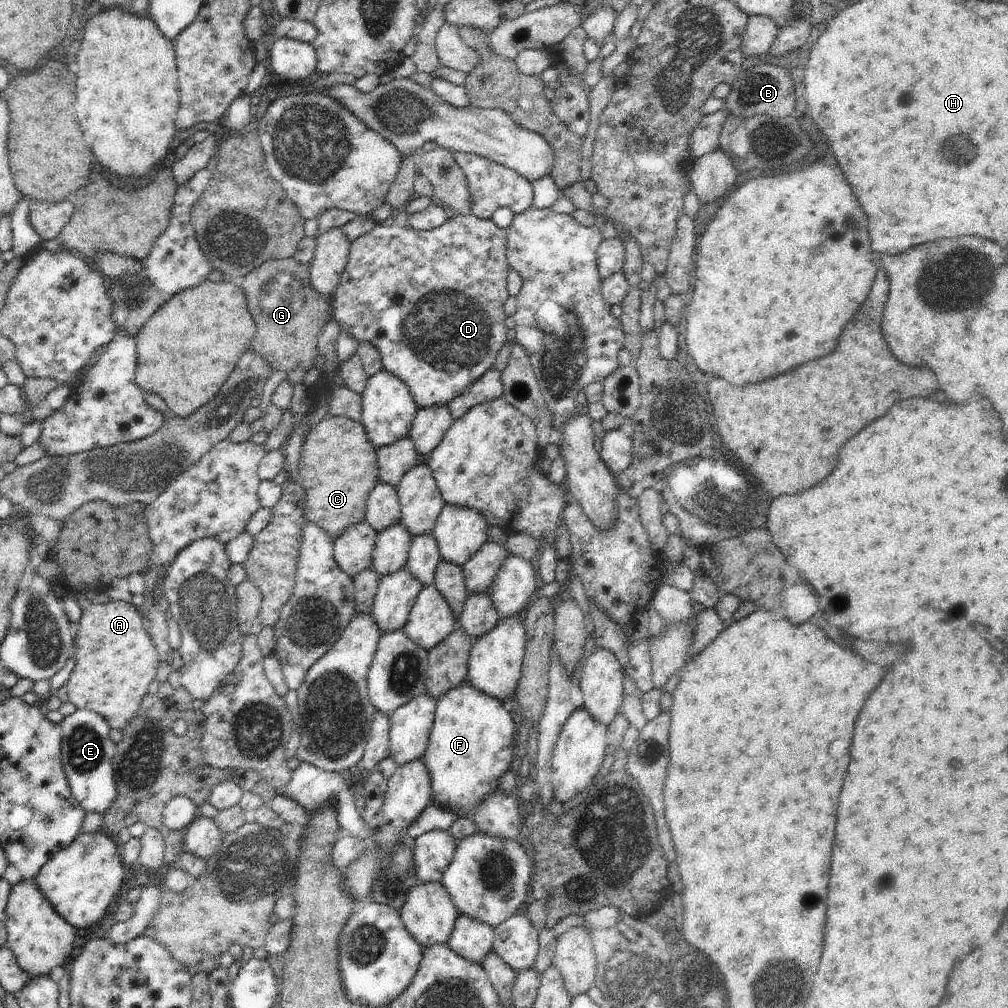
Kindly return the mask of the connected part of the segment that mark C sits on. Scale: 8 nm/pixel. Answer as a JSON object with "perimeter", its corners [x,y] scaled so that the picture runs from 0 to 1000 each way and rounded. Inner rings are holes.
{"perimeter":[[[321,413],[317,419],[313,420],[302,438],[296,457],[298,470],[294,473],[303,486],[301,512],[303,518],[312,519],[320,524],[330,538],[337,534],[346,522],[359,518],[362,515],[366,490],[377,478],[374,447],[358,418],[345,414]]]}

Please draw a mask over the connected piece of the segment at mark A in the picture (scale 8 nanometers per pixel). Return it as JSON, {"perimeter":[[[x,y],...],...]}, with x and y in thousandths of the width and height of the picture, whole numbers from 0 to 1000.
{"perimeter":[[[76,588],[75,591],[81,607],[75,617],[74,661],[64,680],[68,695],[76,703],[96,706],[104,712],[110,723],[115,722],[115,724],[122,725],[129,714],[135,710],[143,689],[147,688],[147,681],[154,675],[159,651],[147,626],[143,623],[142,612],[138,608],[140,604],[123,596],[110,595],[108,598],[91,598],[83,589]]]}

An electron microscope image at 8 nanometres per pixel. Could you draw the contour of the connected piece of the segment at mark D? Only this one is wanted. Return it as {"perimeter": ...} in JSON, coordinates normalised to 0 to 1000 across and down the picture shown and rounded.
{"perimeter":[[[468,211],[443,216],[440,222],[426,229],[416,229],[409,225],[371,223],[369,228],[357,233],[346,246],[343,266],[337,275],[333,290],[329,294],[327,315],[335,319],[337,329],[346,331],[355,341],[365,340],[376,347],[379,367],[394,373],[406,385],[415,405],[446,401],[467,384],[472,377],[489,365],[493,351],[499,346],[506,334],[500,320],[500,300],[507,292],[503,287],[503,274],[508,268],[503,257],[503,228],[495,226],[488,217],[477,217]]]}

